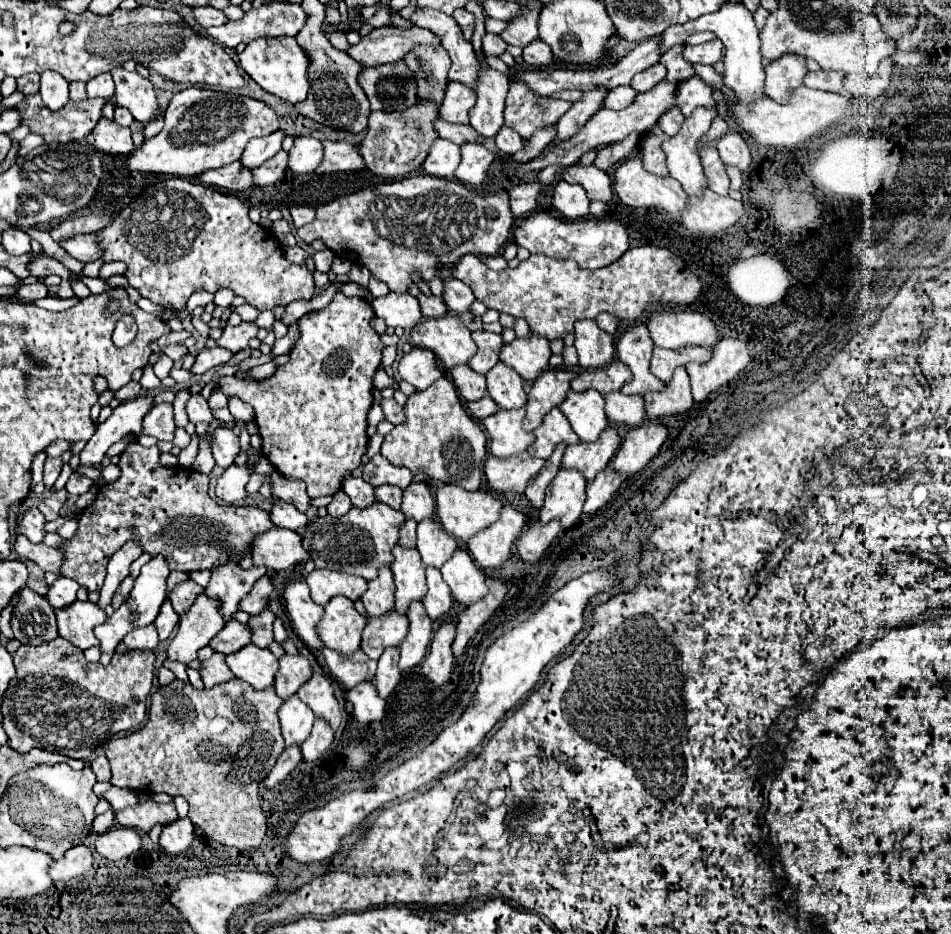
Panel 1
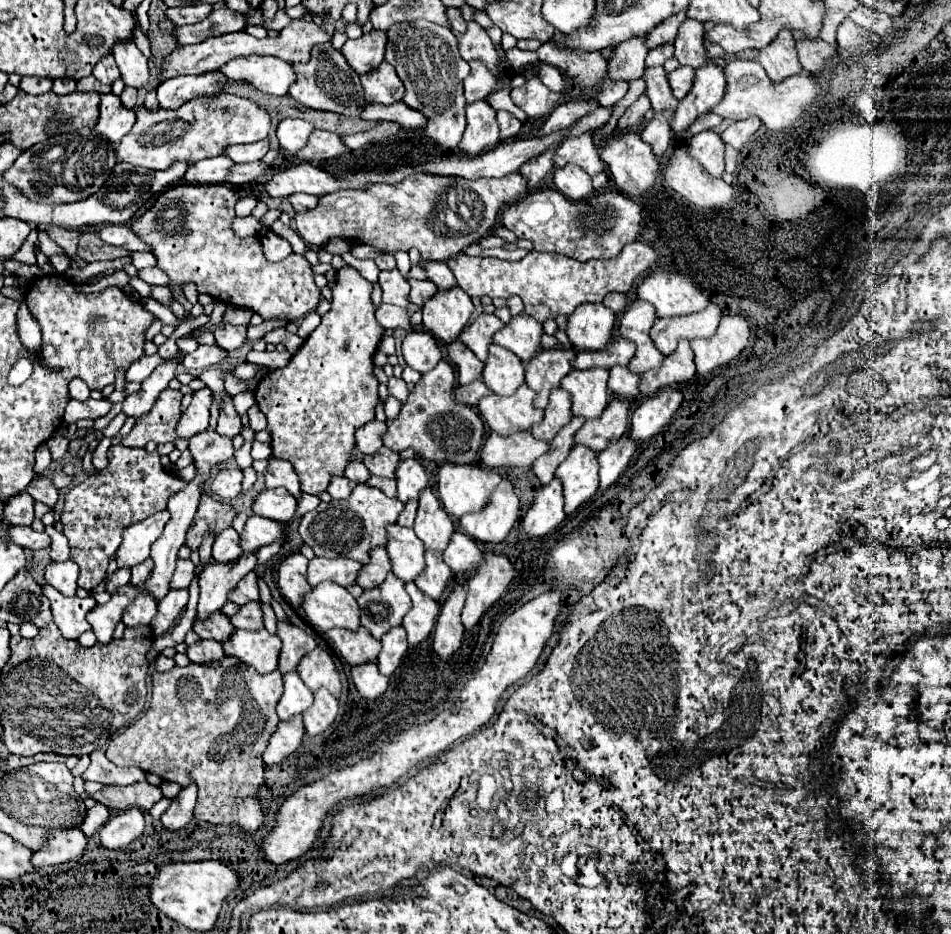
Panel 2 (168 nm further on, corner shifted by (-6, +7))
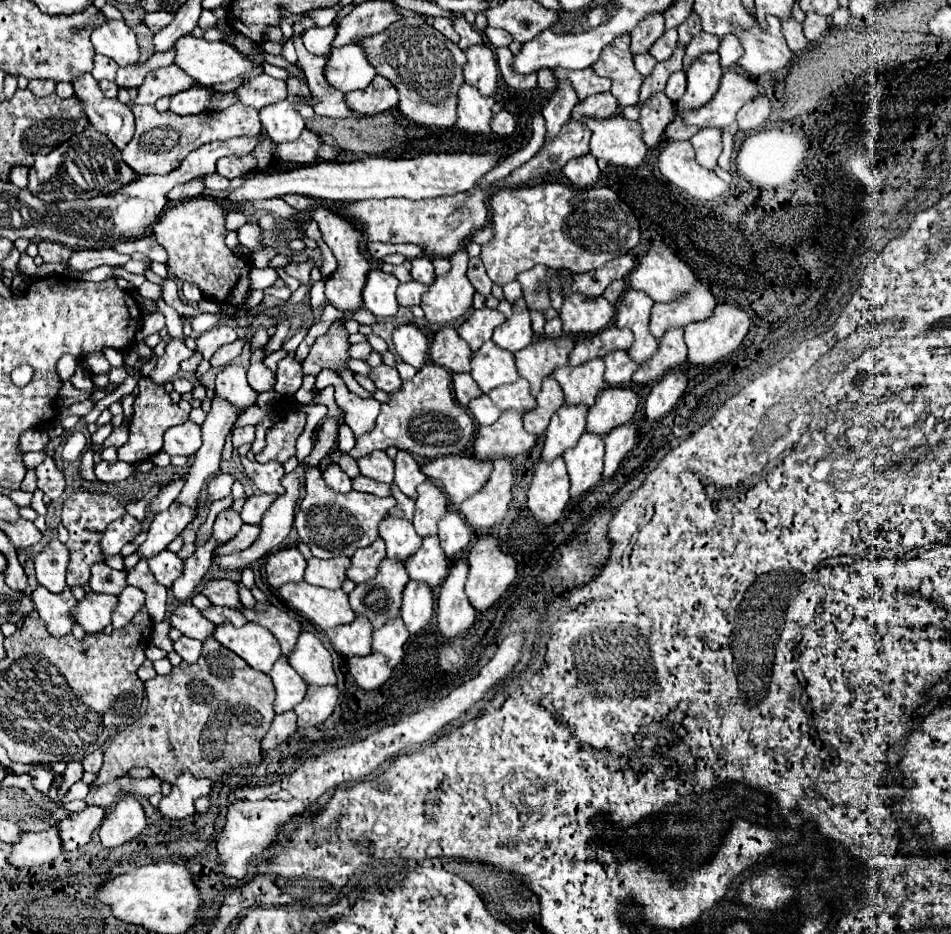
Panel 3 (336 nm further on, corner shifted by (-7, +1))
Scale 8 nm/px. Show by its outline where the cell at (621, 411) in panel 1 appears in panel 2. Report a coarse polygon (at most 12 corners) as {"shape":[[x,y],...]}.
{"shape":[[612,366],[608,390],[636,398],[640,376],[628,366]]}

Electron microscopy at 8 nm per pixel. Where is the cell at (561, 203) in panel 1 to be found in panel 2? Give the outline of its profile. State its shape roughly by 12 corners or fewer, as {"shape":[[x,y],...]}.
{"shape":[[574,164],[556,168],[554,184],[570,200],[594,192],[592,178]]}

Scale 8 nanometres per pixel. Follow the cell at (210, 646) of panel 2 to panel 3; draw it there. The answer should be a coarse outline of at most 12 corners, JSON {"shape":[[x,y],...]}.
{"shape":[[181,636],[175,652],[195,664],[201,656],[203,642]]}

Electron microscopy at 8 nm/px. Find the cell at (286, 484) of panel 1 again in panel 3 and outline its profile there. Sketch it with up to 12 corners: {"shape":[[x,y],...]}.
{"shape":[[241,458],[245,474],[261,492],[285,492],[279,462]]}

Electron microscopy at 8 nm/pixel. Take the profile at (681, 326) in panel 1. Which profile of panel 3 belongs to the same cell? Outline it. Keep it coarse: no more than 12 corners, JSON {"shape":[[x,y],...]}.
{"shape":[[651,246],[631,288],[655,302],[687,296],[697,278],[667,246]]}

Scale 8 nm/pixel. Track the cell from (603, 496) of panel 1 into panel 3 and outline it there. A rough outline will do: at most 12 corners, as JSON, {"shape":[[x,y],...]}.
{"shape":[[625,424],[605,440],[603,478],[619,470],[635,446],[635,426]]}

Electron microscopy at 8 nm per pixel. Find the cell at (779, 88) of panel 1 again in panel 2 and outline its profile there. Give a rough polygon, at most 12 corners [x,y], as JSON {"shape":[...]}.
{"shape":[[792,32],[778,38],[758,50],[772,82],[802,72]]}

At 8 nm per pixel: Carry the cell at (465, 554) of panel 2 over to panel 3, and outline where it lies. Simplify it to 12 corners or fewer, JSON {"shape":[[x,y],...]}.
{"shape":[[449,510],[439,522],[439,538],[447,558],[467,550],[471,528]]}

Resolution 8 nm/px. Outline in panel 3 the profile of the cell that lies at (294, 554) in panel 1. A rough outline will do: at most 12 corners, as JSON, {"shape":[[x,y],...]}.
{"shape":[[243,524],[235,540],[219,546],[217,554],[235,554],[247,550],[261,528]]}

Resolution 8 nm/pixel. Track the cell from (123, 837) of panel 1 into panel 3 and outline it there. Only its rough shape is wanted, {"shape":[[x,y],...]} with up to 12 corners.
{"shape":[[123,796],[99,828],[105,848],[137,838],[145,812]]}

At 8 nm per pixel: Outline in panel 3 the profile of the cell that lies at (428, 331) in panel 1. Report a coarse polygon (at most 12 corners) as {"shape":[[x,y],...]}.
{"shape":[[469,254],[449,260],[421,300],[435,328],[459,322],[473,304]]}

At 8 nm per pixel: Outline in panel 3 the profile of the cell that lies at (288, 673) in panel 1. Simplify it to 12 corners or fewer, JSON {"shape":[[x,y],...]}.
{"shape":[[273,604],[241,608],[279,640],[281,658],[293,652],[301,624]]}

